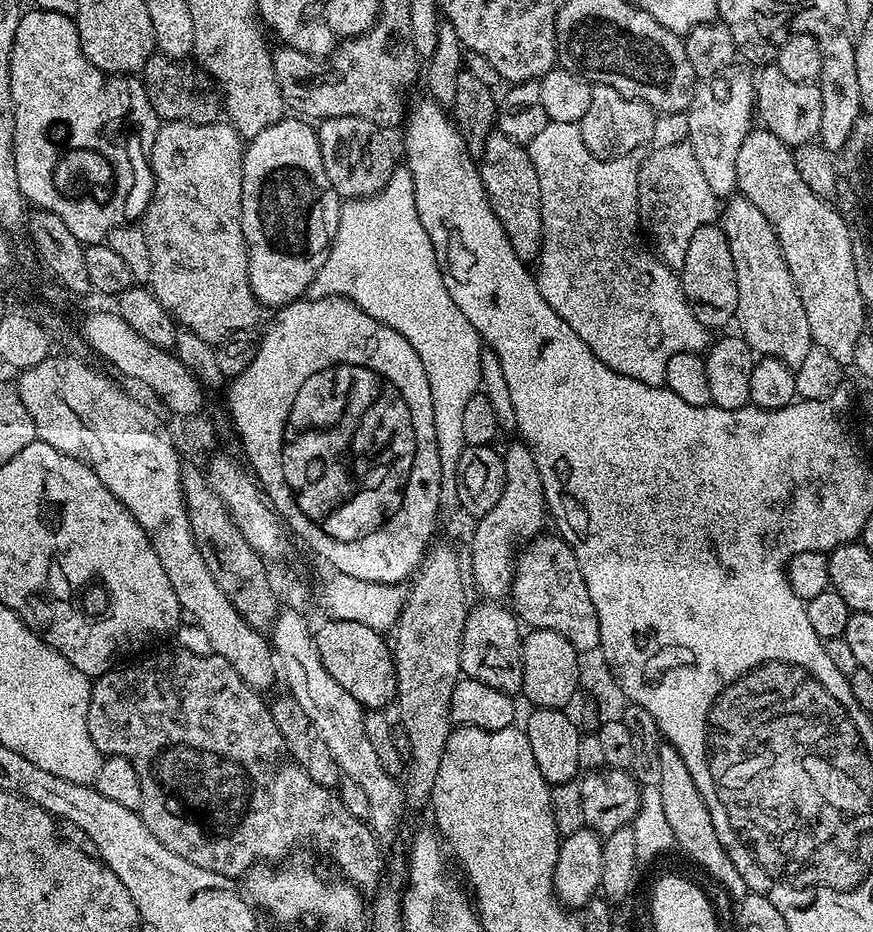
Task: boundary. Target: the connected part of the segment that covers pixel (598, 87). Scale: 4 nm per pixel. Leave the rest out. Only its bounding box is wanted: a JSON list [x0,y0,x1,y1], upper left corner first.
[580,84,657,160]

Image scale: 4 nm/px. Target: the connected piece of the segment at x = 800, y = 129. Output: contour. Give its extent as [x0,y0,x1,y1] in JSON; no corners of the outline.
[754,62,822,146]

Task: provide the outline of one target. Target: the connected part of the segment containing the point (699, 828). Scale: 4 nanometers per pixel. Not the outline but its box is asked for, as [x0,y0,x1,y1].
[658,742,748,902]

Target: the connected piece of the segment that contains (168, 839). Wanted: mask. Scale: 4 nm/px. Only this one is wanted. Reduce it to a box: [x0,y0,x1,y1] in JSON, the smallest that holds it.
[86,648,384,893]

